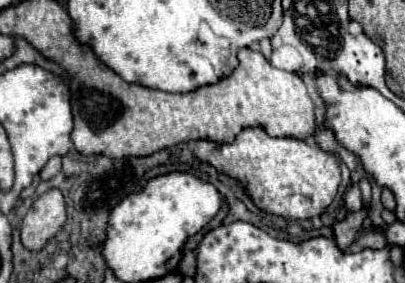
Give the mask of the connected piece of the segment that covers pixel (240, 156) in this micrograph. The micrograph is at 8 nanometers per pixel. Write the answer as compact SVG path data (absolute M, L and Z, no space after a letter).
M260 127L242 129L230 145L194 141L188 143L188 147L192 147L198 161L208 163L218 173L236 179L260 211L286 219L312 219L322 215L336 197L340 185L340 167L334 155L314 149L308 141L290 137L274 139Z

